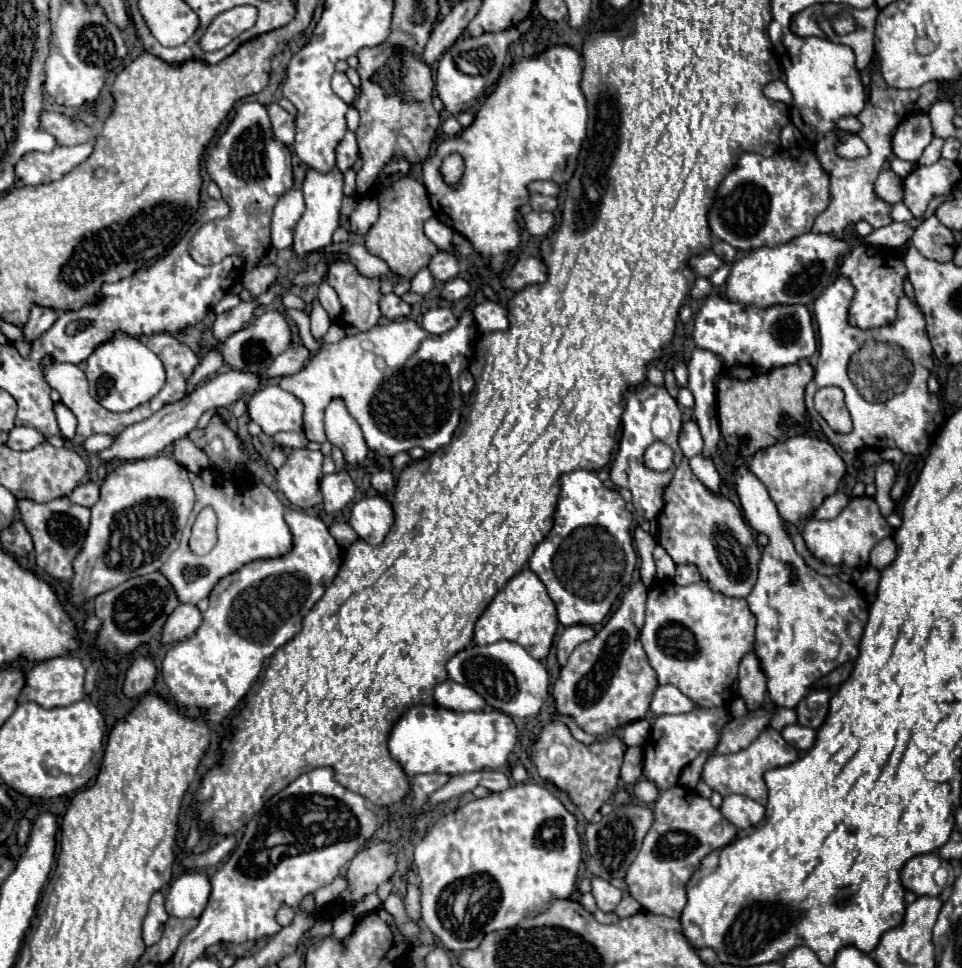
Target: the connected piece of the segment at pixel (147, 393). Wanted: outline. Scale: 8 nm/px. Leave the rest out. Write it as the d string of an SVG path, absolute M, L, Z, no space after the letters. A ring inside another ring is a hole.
M115 334L113 340L95 348L87 358L87 380L91 396L111 412L129 412L149 402L165 384L163 362L139 338Z

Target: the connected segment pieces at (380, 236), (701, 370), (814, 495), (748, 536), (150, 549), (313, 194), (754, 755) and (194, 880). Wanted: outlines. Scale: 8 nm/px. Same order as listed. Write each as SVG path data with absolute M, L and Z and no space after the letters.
M403 176L395 180L395 184L391 184L389 188L381 190L377 200L379 200L379 220L369 228L363 242L367 250L383 258L397 276L411 280L421 268L429 264L431 256L437 252L437 246L423 234L423 224L433 216L427 190L419 180Z
M695 348L687 362L687 370L687 385L695 396L695 418L705 440L703 454L713 456L721 438L719 422L715 416L715 380L721 374L721 364L715 354Z
M814 435L794 436L757 452L749 470L763 482L783 522L803 524L823 504L825 498L839 490L847 474L847 464L827 441Z
M683 458L681 464L675 468L671 482L663 490L663 500L665 500L665 506L657 516L657 534L659 534L659 544L673 558L673 562L697 566L703 582L707 582L709 588L715 592L721 592L731 598L747 598L757 582L761 548L751 528L747 526L741 510L721 492L709 490L689 468L689 458Z
M169 456L129 460L113 468L101 482L101 496L99 502L91 508L91 524L85 542L73 560L75 574L69 588L69 602L73 606L79 606L123 584L129 578L145 576L149 572L159 570L165 564L165 560L171 556L171 552L175 552L175 548L179 546L193 504L195 504L195 494L189 482L189 472Z
M333 168L329 174L319 174L315 170L307 170L305 182L303 182L303 194L305 194L305 212L295 224L293 232L293 254L295 258L307 258L309 254L325 248L331 244L331 236L339 226L339 208L343 200L343 174Z
M765 728L759 738L735 752L735 754L727 754L727 756L719 756L719 754L713 754L709 756L709 760L705 762L705 768L703 768L703 782L707 782L713 790L717 790L721 796L729 796L729 794L741 794L741 796L747 796L759 804L765 804L767 802L767 786L763 782L763 774L771 768L779 768L779 766L787 766L791 762L795 762L799 758L799 752L795 748L791 748L791 744L787 744L783 738L781 738L781 732L773 730L773 728Z
M188 870L173 882L167 896L167 914L175 918L199 918L207 906L211 884L205 872Z

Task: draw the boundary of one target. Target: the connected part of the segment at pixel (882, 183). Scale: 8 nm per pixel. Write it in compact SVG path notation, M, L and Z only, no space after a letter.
M891 154L889 160L887 160L887 164L883 166L883 172L881 172L881 176L879 176L879 180L877 180L877 186L875 186L877 196L883 198L883 200L887 200L887 202L891 202L891 204L903 200L901 180L899 180L899 176L895 176L895 174L891 172L891 168L889 168L889 162L891 162L893 158L895 158L895 156Z

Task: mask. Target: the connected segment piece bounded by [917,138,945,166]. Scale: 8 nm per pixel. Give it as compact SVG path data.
M933 138L931 140L931 144L925 148L925 152L921 154L921 158L917 160L917 164L919 166L925 166L927 162L935 162L935 160L939 160L939 156L941 156L941 146L943 146L943 138Z

